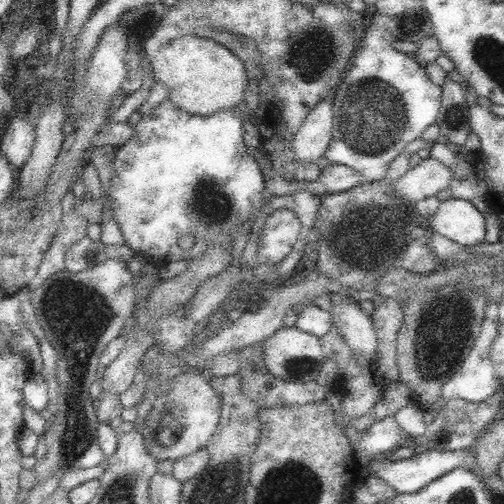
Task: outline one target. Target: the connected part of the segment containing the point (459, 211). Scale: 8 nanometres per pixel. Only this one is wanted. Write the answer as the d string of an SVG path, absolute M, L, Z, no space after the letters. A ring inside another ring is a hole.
M454 197L443 200L431 219L432 220L429 221L432 226L432 229L430 229L431 232L436 231L442 234L442 236L454 240L455 243L458 243L462 247L464 246L468 250L475 250L475 247L478 246L480 242L485 242L485 214L479 212L476 206L469 200L462 200Z

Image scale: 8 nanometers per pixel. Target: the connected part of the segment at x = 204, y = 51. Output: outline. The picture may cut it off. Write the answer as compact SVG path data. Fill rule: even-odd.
M194 33L180 35L159 46L152 59L146 62L154 73L155 80L163 84L169 92L167 99L184 112L192 115L208 116L210 113L225 108L242 107L244 102L244 89L246 69L242 61L226 47L213 39L198 37Z

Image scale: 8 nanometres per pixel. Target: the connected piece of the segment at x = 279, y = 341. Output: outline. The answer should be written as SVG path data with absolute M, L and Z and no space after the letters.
M282 325L276 332L272 333L272 336L265 338L261 343L260 356L264 358L264 364L268 369L268 372L272 376L278 377L287 381L309 381L314 379L322 368L322 364L325 361L322 345L319 338L310 333L304 332L298 328L286 327Z

